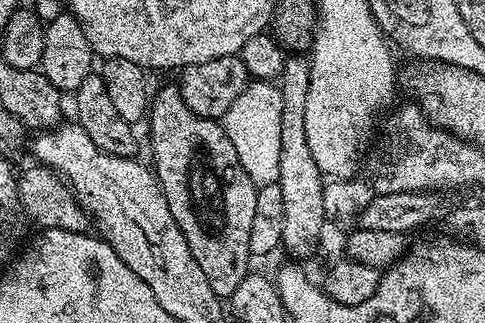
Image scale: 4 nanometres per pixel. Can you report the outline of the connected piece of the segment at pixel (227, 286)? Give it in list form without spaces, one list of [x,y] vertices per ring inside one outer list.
[[[170,82],[159,92],[153,93],[148,109],[149,124],[150,152],[154,155],[152,171],[158,178],[159,186],[162,187],[162,193],[168,202],[168,210],[172,210],[176,226],[180,226],[180,230],[186,235],[188,250],[192,250],[200,270],[204,270],[208,286],[212,286],[212,290],[219,298],[229,298],[252,268],[249,239],[259,188],[252,182],[252,178],[248,178],[248,170],[240,166],[240,157],[236,154],[236,149],[221,123],[200,118],[200,114],[192,114],[192,110],[188,110],[180,94],[177,83]]]

